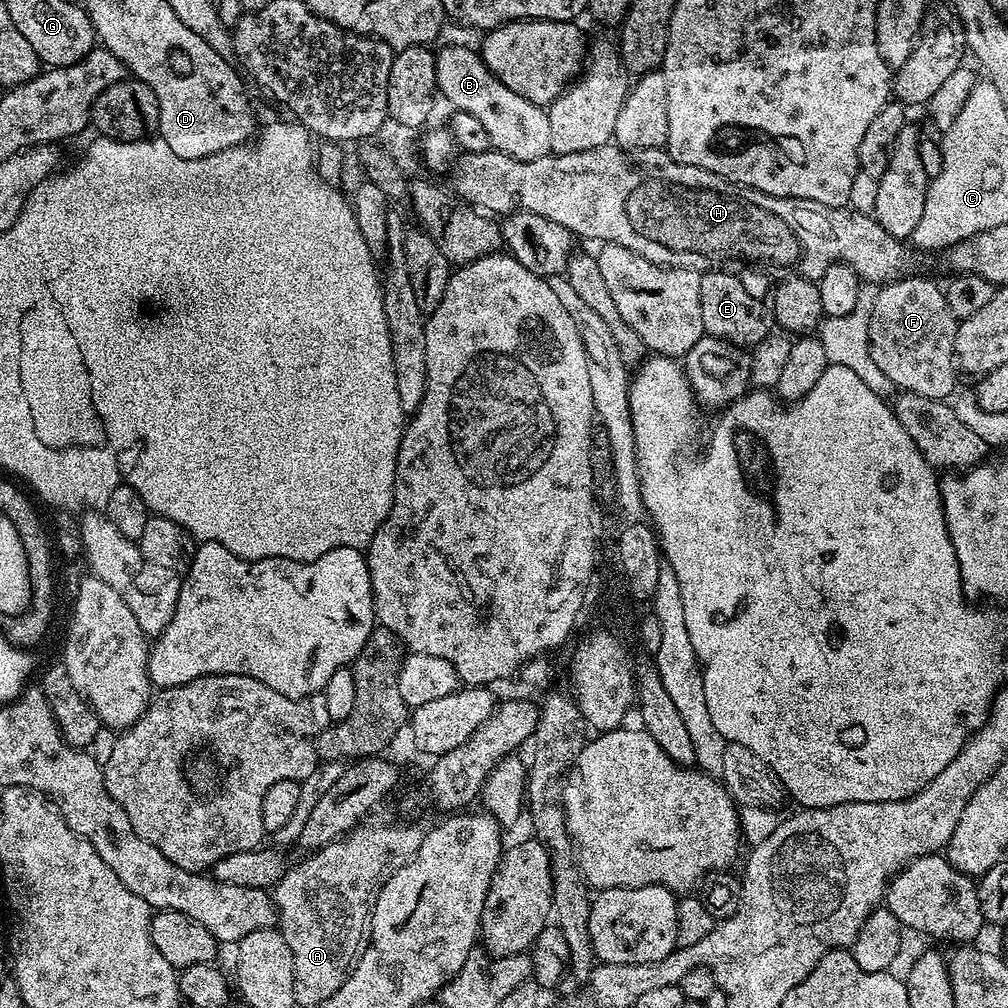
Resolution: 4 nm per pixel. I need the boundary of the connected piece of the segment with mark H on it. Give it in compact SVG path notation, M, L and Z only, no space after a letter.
M609 142L598 146L594 150L557 152L534 158L533 161L520 161L518 158L510 157L495 150L489 150L482 154L465 152L455 161L455 170L456 192L464 199L461 201L467 202L485 213L529 212L530 214L542 214L542 218L550 218L550 222L559 222L562 226L566 226L566 230L570 230L573 237L580 239L581 236L584 240L600 240L599 242L604 244L626 246L626 250L634 250L634 254L642 254L642 258L646 258L655 264L662 264L665 268L692 268L694 271L703 274L717 270L732 270L735 269L735 264L748 263L757 264L764 272L784 272L780 274L795 274L804 276L808 280L819 281L820 276L826 274L828 267L832 264L841 263L854 269L860 275L861 281L873 280L876 286L880 286L885 282L901 279L909 271L907 268L912 264L912 256L908 253L909 245L903 240L886 234L886 230L882 230L882 226L876 220L875 215L856 212L855 209L849 206L843 208L822 206L822 202L810 202L809 200L790 198L789 196L771 196L753 188L743 188L740 184L732 184L730 181L722 179L721 176L714 174L710 170L702 170L698 166L679 164L677 160L668 156L664 148L627 152L624 148L617 148L615 143Z

